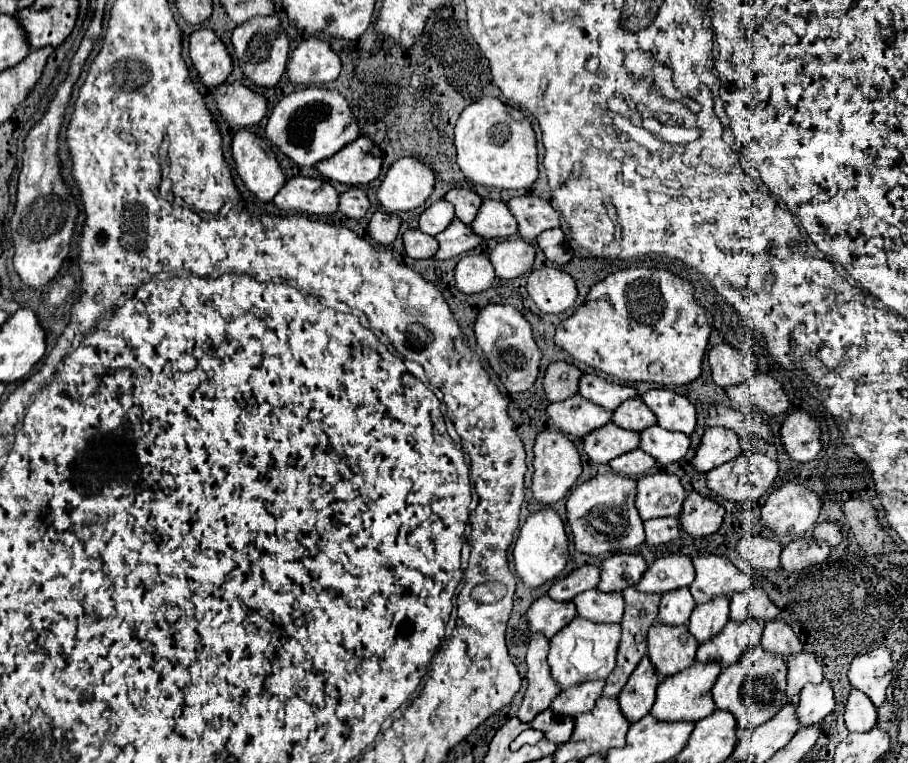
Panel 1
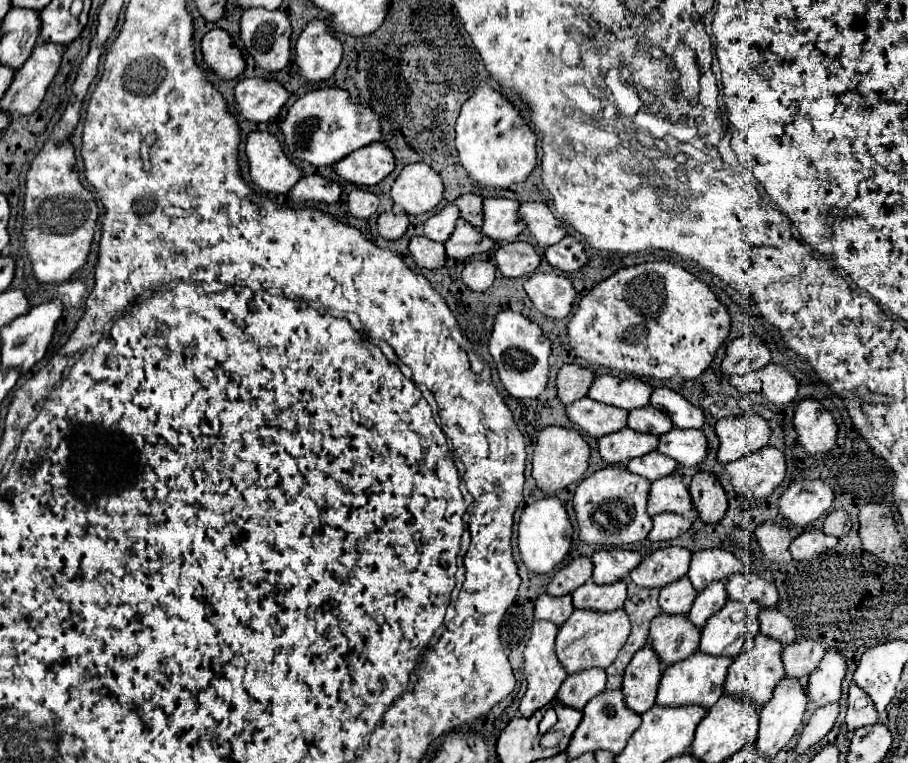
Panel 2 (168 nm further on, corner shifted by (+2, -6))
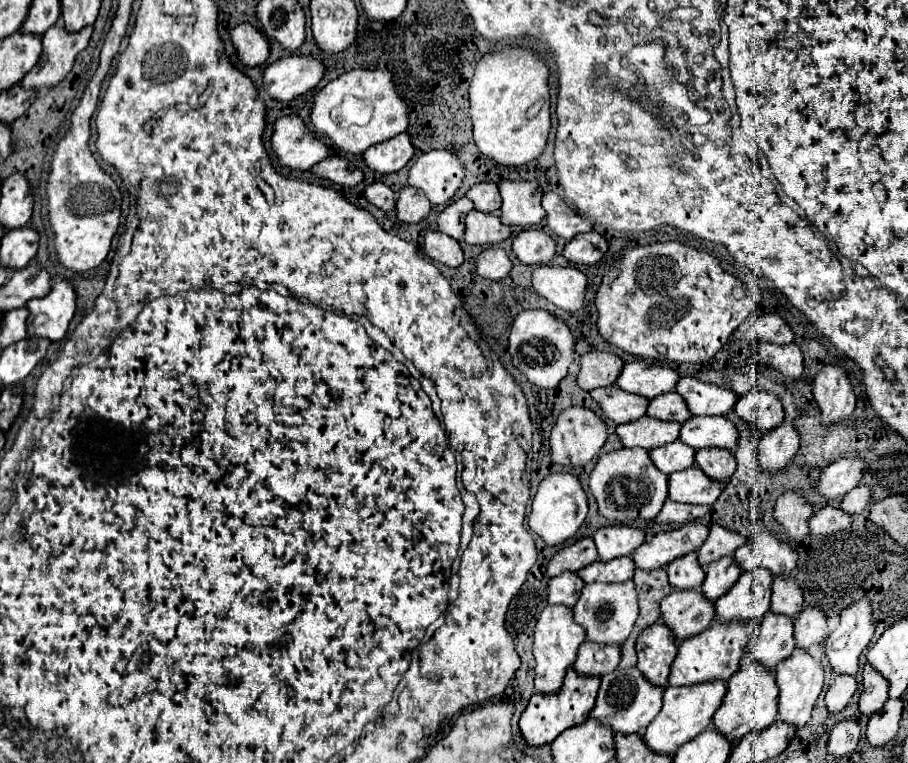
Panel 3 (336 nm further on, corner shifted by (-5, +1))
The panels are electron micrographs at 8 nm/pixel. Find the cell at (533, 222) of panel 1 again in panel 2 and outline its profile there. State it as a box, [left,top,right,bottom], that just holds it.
[518,201,566,247]

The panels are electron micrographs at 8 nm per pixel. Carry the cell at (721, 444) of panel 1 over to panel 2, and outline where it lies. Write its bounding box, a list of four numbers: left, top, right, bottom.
[716,413,770,463]

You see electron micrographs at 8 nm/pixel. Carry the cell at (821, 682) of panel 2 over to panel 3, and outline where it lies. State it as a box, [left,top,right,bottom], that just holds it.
[825,596,875,676]

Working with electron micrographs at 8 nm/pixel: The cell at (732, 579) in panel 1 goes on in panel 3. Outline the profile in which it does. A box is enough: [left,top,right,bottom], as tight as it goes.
[697,526,745,568]

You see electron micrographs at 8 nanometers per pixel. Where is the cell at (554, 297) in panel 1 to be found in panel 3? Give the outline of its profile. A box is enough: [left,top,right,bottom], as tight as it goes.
[533,266,587,312]

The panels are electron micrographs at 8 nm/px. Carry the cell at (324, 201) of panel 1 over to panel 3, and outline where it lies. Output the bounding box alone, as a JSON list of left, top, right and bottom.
[311,156,363,186]

